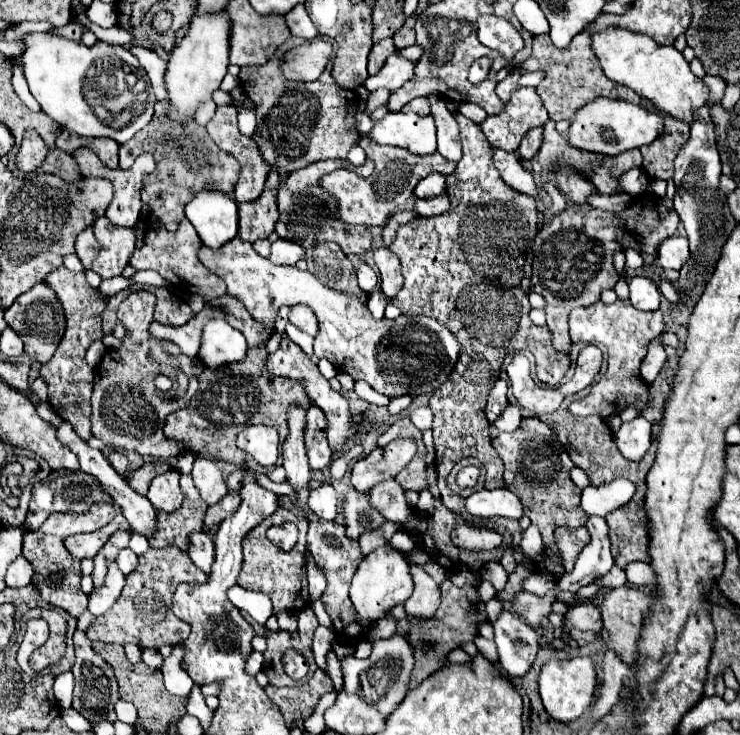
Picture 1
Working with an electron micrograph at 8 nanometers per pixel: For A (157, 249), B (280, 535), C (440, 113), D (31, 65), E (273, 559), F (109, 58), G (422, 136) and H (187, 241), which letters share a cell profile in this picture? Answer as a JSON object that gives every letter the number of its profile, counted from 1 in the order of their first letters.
{"A":1,"B":2,"C":3,"D":4,"E":5,"F":4,"G":6,"H":1}

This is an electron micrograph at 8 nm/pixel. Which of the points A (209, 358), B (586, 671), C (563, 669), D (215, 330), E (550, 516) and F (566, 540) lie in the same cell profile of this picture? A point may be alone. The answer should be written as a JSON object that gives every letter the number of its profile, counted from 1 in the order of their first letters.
{"A":1,"B":2,"C":2,"D":1,"E":3,"F":4}

